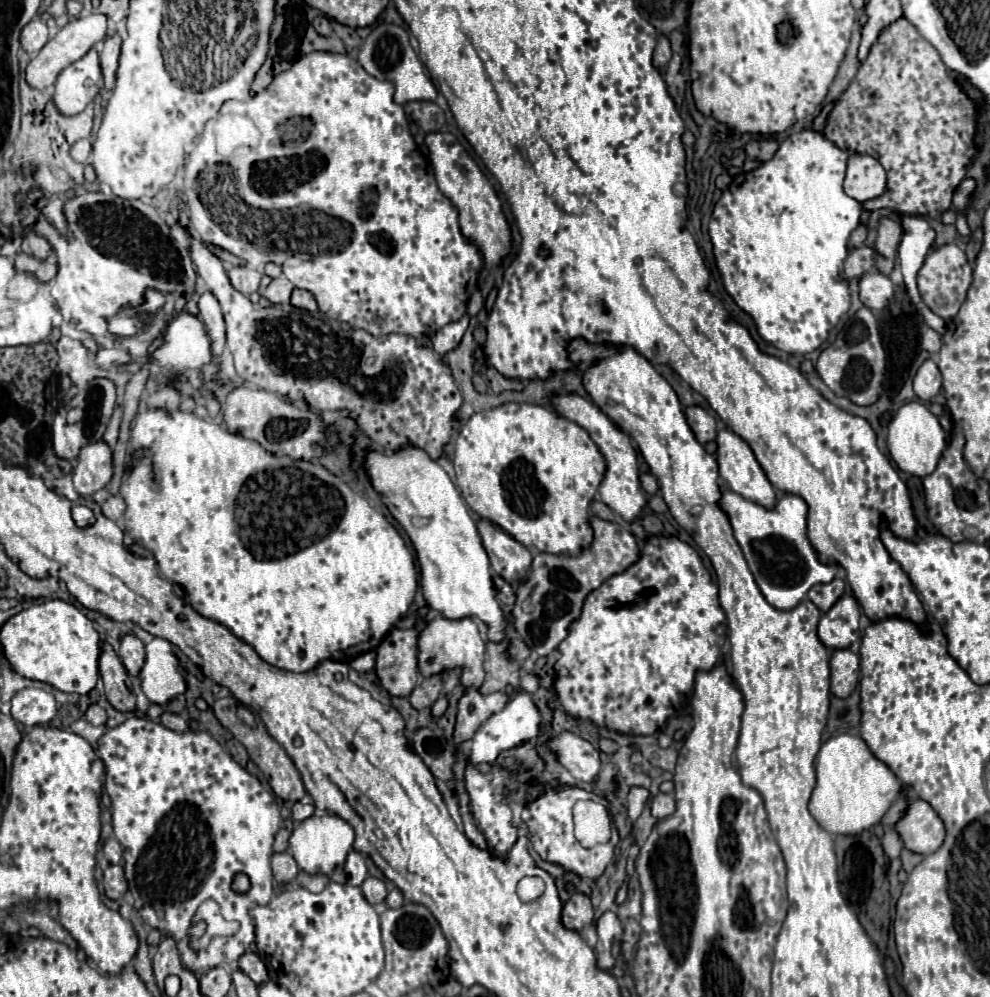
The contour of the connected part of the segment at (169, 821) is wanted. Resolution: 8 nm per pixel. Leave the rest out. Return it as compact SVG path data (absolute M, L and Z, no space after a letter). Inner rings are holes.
M130 716L130 718L126 718L120 726L108 728L108 730L100 736L100 740L98 740L98 752L100 752L100 758L102 758L104 764L106 764L106 780L104 780L104 786L106 786L106 792L108 792L110 800L112 800L112 826L114 826L114 836L116 836L116 840L118 840L118 842L122 844L122 848L124 848L124 872L126 872L126 880L128 880L128 890L130 890L132 896L134 896L134 908L136 908L136 912L140 914L140 918L142 918L148 926L160 930L162 934L166 932L168 936L172 936L172 938L176 940L178 950L180 950L180 960L182 960L184 968L188 968L190 972L198 974L198 972L204 972L204 970L214 968L214 966L218 966L218 964L232 964L232 962L236 962L236 960L252 946L252 942L254 942L254 920L252 920L252 916L250 916L250 910L252 910L254 906L264 906L266 902L270 902L270 898L272 898L272 894L274 894L274 876L272 876L272 868L270 868L270 858L272 858L274 836L276 836L276 832L278 832L280 826L282 826L280 808L278 808L274 796L260 784L260 780L258 780L256 776L248 774L238 762L234 762L232 756L220 746L220 742L214 740L206 730L192 730L192 728L190 728L190 730L178 734L178 732L174 732L174 730L168 730L168 728L162 726L160 722L150 720L148 716ZM238 872L244 872L244 874L248 874L248 878L250 878L250 884L252 884L252 886L250 886L250 890L248 890L246 894L236 894L236 892L232 892L232 888L230 888L230 882L232 882L234 874L238 874ZM210 898L214 898L214 900L220 904L222 914L224 914L226 920L238 920L238 922L240 922L240 930L238 930L234 936L230 936L230 938L214 938L212 944L210 944L206 950L194 952L194 950L188 948L190 934L200 936L200 934L204 932L204 924L190 926L190 920L192 920L196 908L198 908L204 900L210 900Z

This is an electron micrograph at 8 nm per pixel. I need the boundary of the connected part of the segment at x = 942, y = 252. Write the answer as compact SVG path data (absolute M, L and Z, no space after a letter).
M946 244L926 256L922 268L918 270L916 280L922 302L940 318L950 320L952 316L958 314L962 302L966 300L966 290L972 284L972 266L968 264L966 254L956 244Z

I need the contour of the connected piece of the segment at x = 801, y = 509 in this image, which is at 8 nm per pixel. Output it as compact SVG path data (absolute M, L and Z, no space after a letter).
M720 488L720 492L722 498L718 506L728 516L734 538L740 544L750 572L768 604L778 610L790 610L802 600L802 596L806 596L814 584L834 580L836 566L820 562L816 550L806 538L808 506L802 498L796 494L784 494L772 508L766 508L732 492L730 488Z

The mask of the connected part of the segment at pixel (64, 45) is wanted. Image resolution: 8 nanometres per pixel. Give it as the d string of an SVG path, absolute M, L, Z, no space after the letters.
M90 14L90 16L82 16L78 20L68 22L52 40L48 40L48 44L38 52L38 56L34 56L30 64L26 66L28 86L36 90L48 90L56 82L60 70L80 60L98 40L104 40L104 38L106 38L106 16L104 14Z

